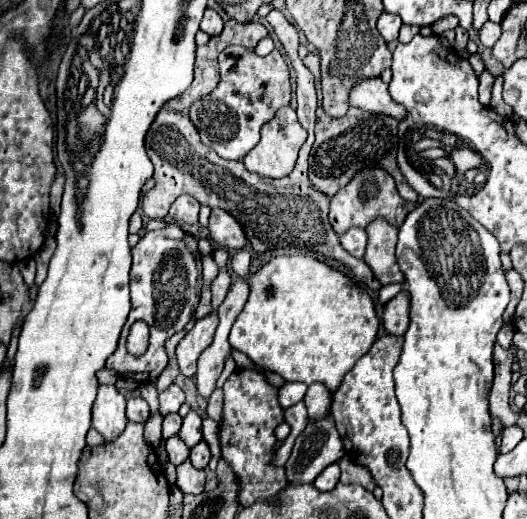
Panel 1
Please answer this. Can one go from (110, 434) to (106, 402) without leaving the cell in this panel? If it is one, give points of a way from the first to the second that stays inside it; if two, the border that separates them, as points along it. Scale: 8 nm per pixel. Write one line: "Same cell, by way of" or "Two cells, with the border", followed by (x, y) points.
Same cell, by way of (110, 418)

